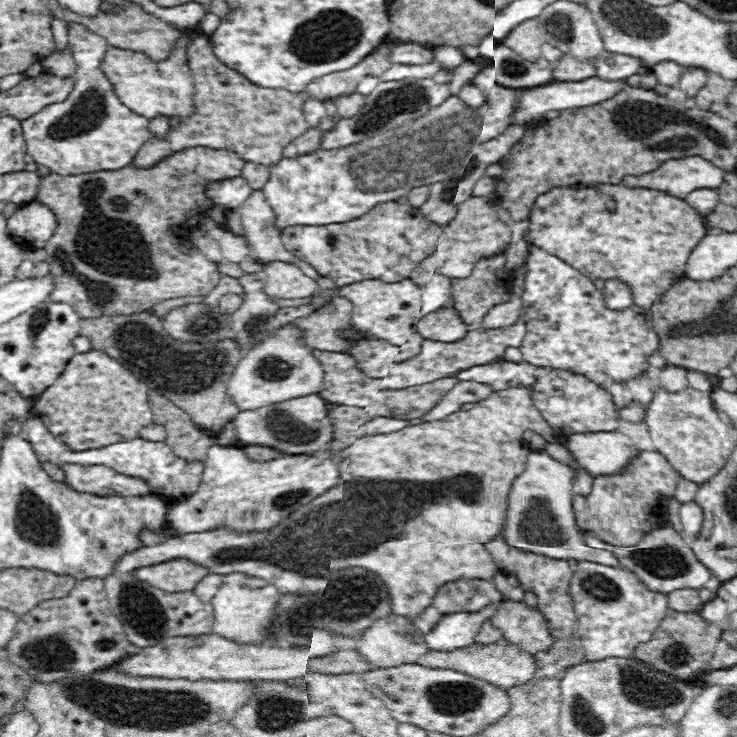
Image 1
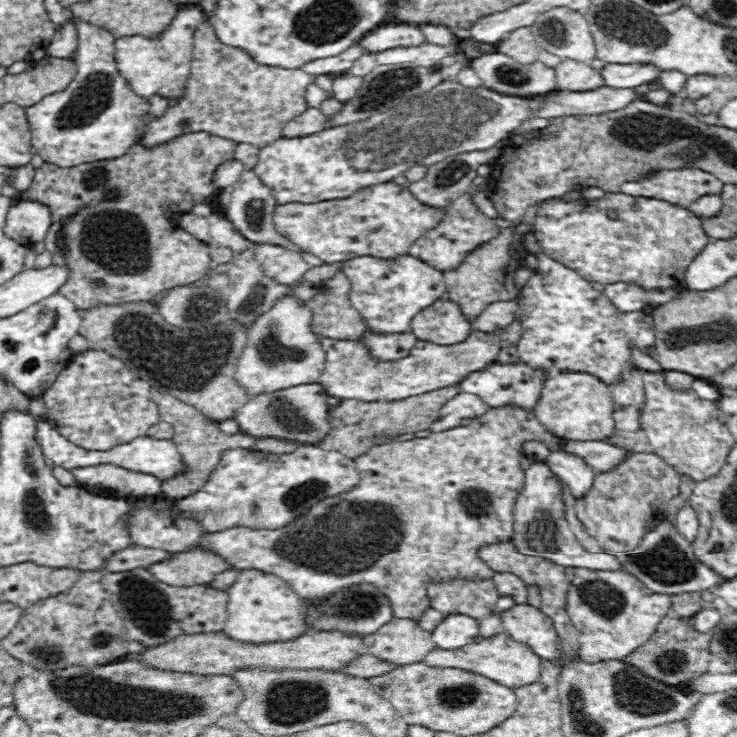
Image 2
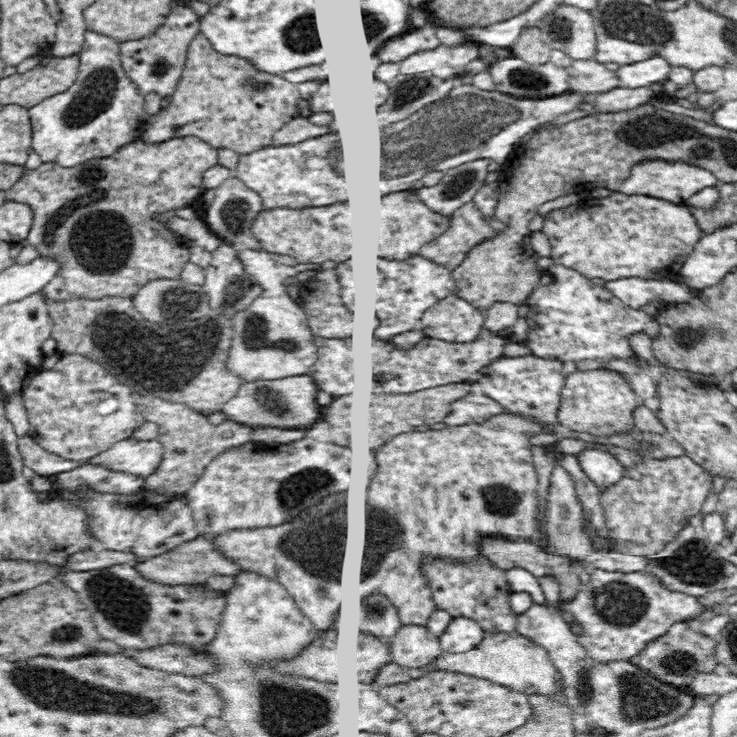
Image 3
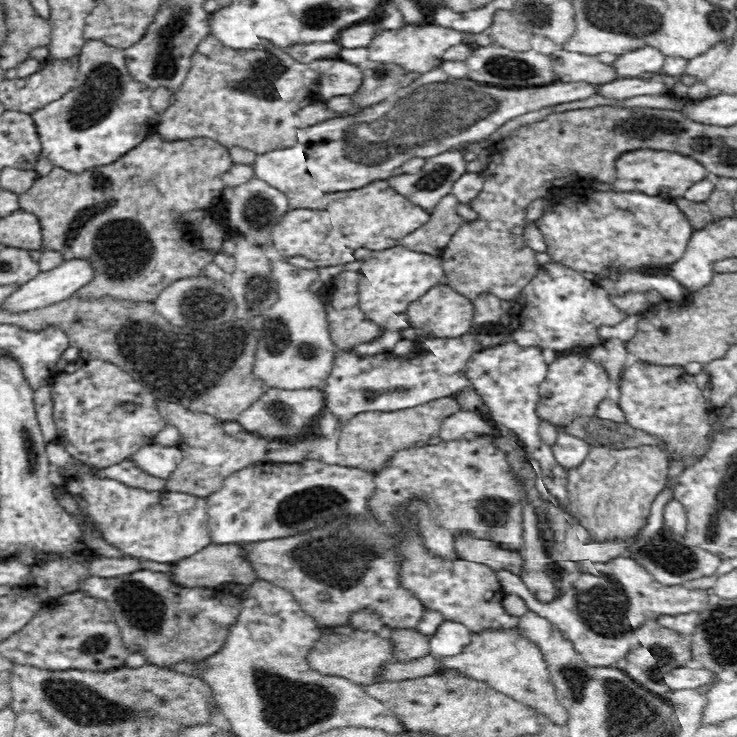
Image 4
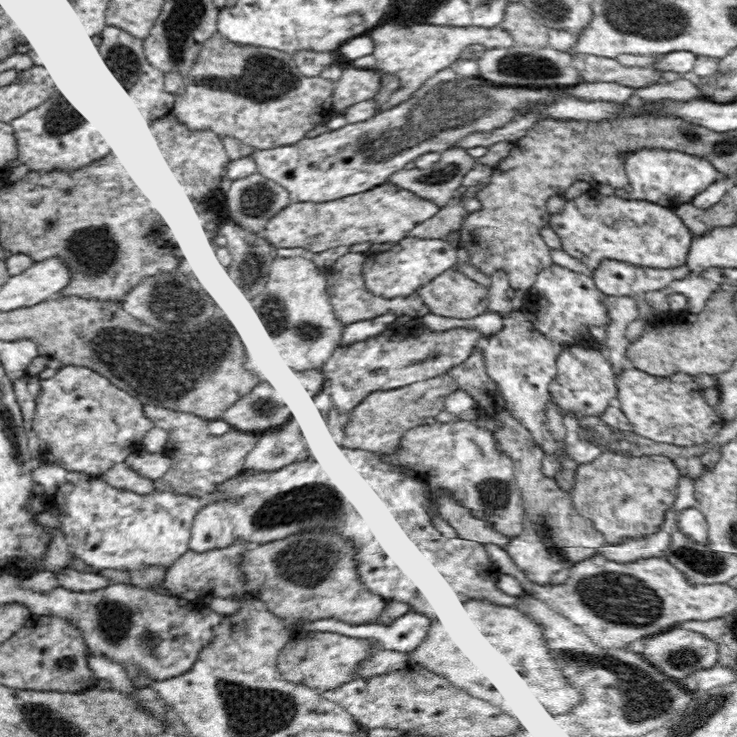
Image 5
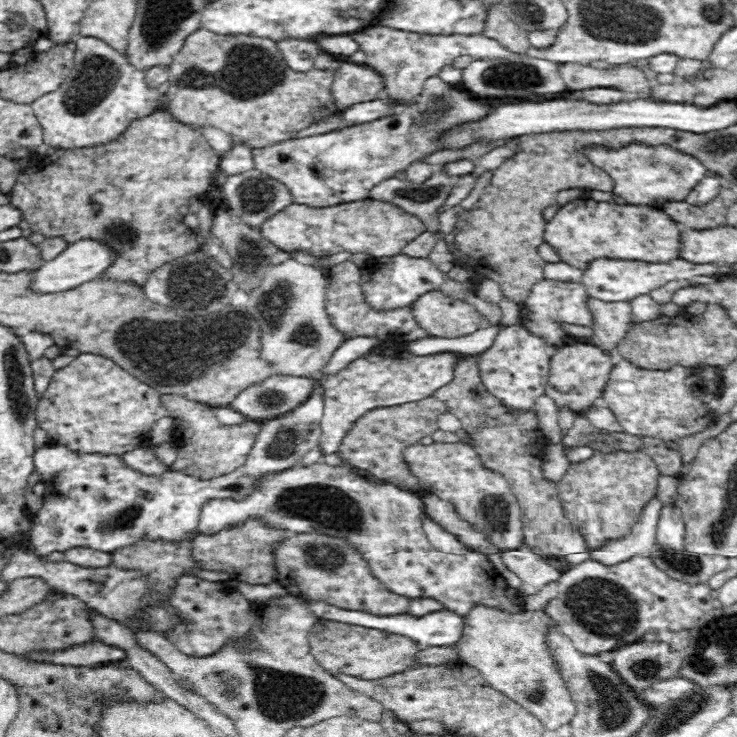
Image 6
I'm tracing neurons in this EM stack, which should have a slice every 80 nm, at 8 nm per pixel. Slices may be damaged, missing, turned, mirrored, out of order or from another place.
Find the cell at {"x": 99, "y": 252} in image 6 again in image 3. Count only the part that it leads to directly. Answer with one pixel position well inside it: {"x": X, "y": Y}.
{"x": 17, "y": 282}

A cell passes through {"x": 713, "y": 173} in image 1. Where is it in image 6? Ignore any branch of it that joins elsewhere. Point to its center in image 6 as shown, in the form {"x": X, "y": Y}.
{"x": 648, "y": 176}

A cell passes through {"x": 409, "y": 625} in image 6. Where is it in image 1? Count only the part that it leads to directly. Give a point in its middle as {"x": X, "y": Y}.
{"x": 455, "y": 631}

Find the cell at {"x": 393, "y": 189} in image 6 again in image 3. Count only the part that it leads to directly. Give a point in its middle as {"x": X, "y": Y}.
{"x": 459, "y": 185}

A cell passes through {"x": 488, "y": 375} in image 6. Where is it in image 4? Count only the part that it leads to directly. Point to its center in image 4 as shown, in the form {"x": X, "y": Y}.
{"x": 507, "y": 379}

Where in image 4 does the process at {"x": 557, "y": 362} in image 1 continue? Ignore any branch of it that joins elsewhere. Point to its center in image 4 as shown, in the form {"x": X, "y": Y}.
{"x": 559, "y": 310}

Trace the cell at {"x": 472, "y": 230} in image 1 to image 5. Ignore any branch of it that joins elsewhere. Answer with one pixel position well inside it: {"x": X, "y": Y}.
{"x": 449, "y": 222}

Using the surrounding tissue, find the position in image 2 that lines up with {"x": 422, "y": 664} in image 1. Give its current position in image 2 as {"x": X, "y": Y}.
{"x": 428, "y": 663}

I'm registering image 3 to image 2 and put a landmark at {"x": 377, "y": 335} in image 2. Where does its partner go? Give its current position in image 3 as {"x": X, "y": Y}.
{"x": 386, "y": 332}

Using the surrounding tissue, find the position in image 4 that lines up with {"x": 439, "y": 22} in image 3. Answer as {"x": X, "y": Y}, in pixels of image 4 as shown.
{"x": 412, "y": 8}

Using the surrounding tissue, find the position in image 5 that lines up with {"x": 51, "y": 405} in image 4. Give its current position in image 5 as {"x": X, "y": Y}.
{"x": 35, "y": 411}

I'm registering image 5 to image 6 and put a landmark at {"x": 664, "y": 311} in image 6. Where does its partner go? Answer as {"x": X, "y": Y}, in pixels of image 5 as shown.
{"x": 663, "y": 315}

